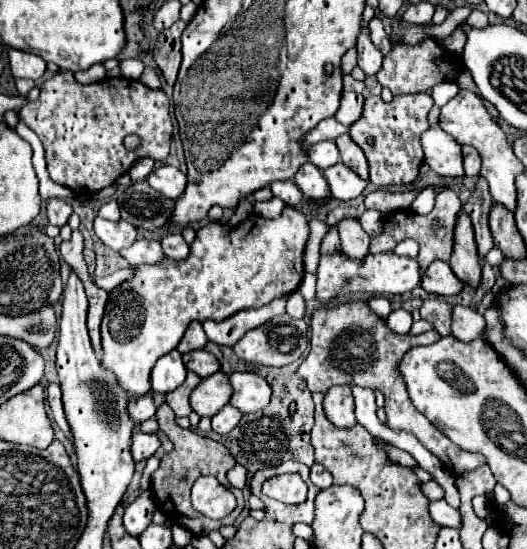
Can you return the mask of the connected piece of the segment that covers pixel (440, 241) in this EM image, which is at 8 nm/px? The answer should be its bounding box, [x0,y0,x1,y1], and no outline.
[370,189,462,271]

